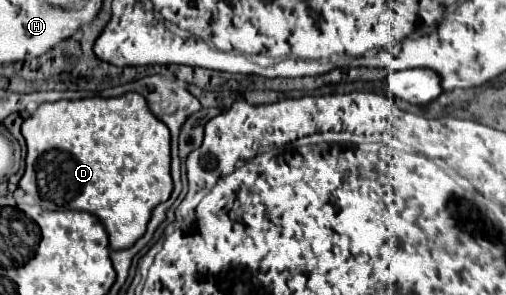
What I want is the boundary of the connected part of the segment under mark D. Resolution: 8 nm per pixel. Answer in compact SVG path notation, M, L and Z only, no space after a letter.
M137 92L117 98L45 102L23 122L21 132L27 142L27 158L19 188L31 194L43 210L83 210L97 216L109 234L111 250L131 248L145 234L153 208L171 196L169 128L151 114Z

